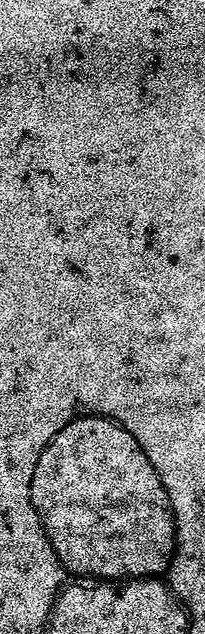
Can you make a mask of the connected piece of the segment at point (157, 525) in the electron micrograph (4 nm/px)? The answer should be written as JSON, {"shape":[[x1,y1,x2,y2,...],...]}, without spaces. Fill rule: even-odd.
{"shape":[[80,417,54,438,38,458,32,483,38,518,62,562,65,573,96,582,160,578,171,569,176,553,176,519,158,470,120,424,104,417]]}

